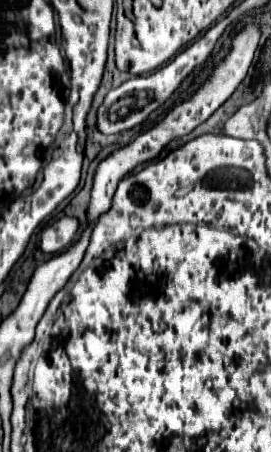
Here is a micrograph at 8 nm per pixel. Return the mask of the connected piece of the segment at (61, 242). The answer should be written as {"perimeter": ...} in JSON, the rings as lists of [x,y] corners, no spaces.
{"perimeter":[[[76,217],[58,219],[54,225],[50,225],[42,231],[40,249],[46,253],[58,253],[62,249],[68,249],[76,241],[78,227],[80,227],[80,223]]]}

